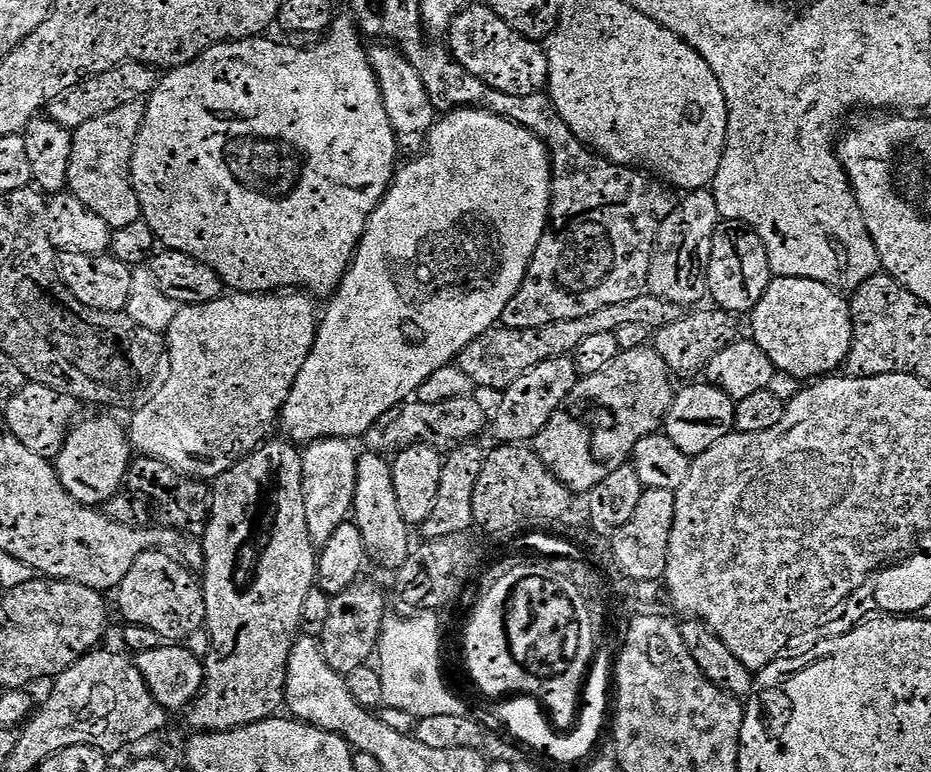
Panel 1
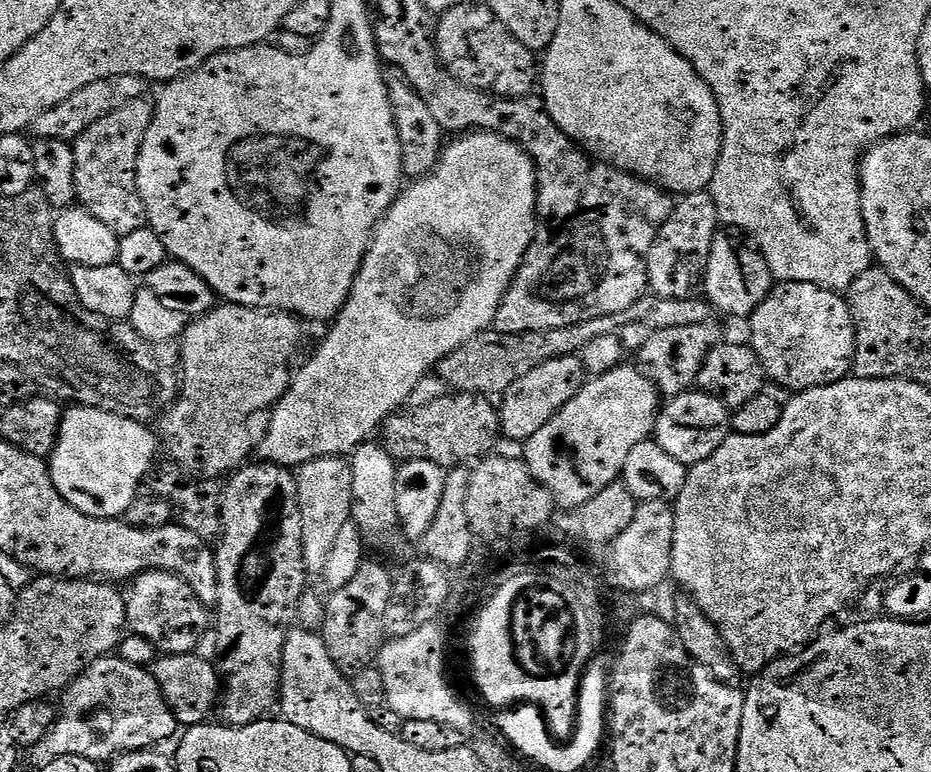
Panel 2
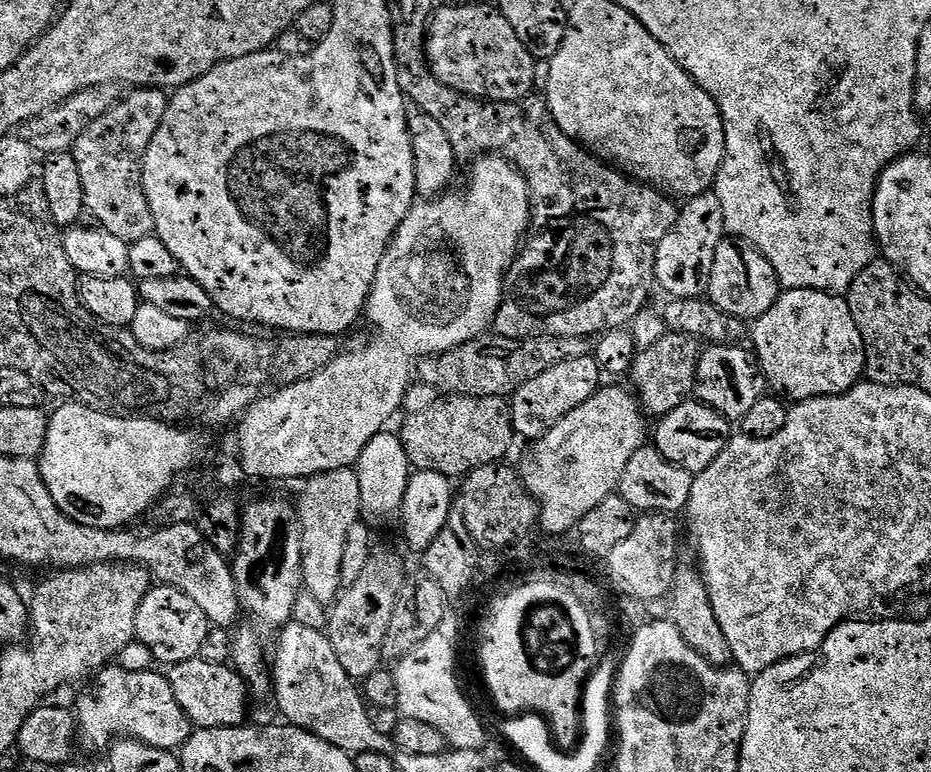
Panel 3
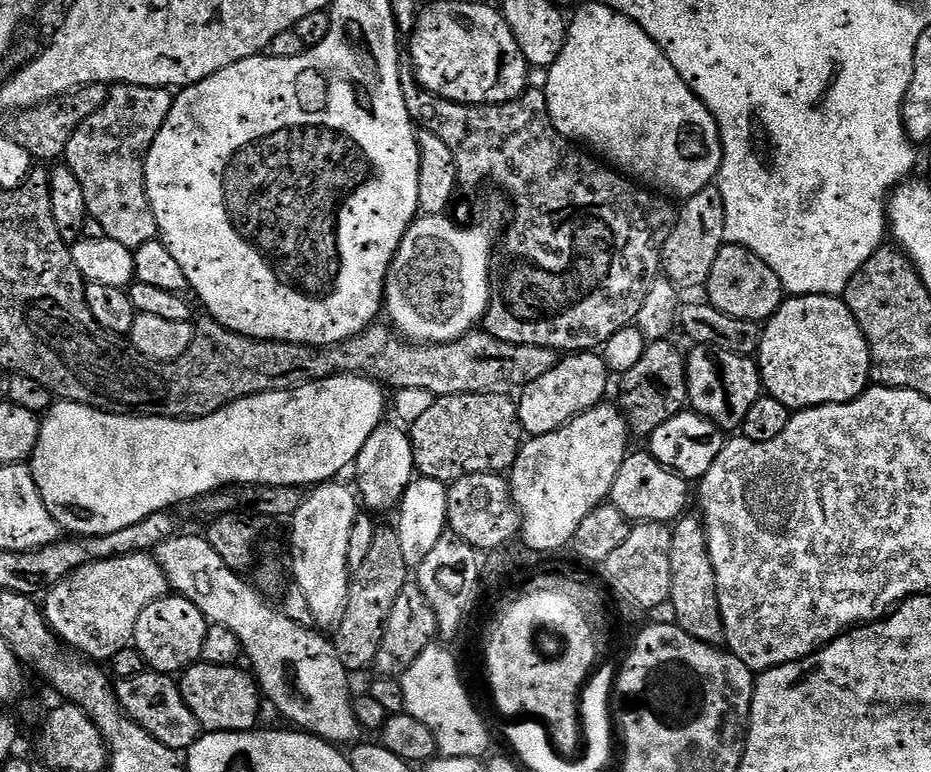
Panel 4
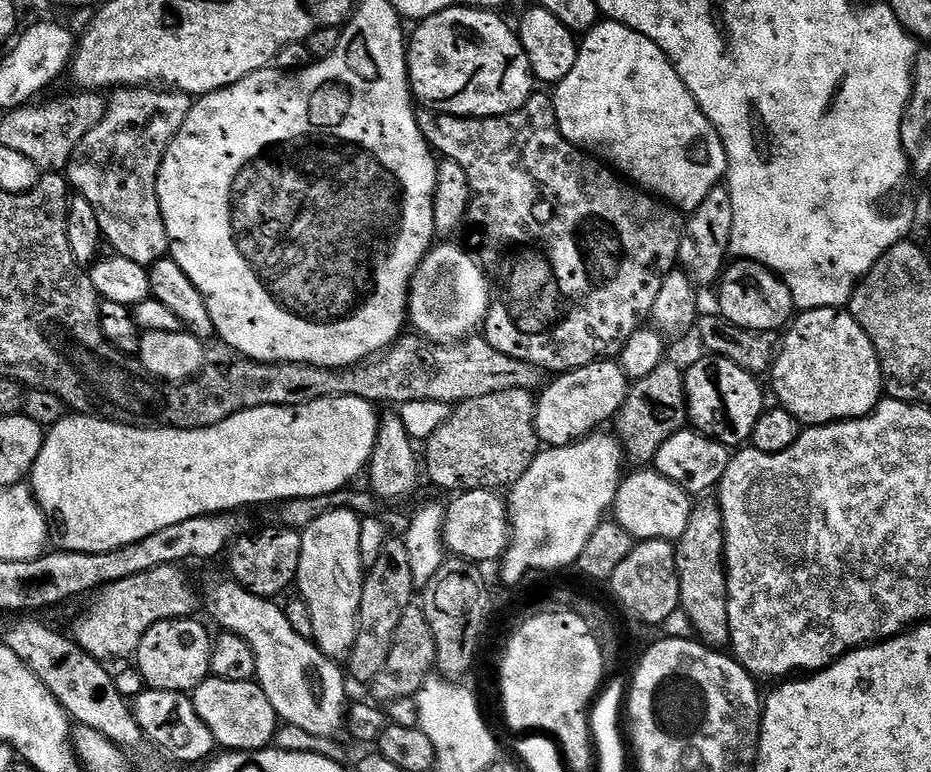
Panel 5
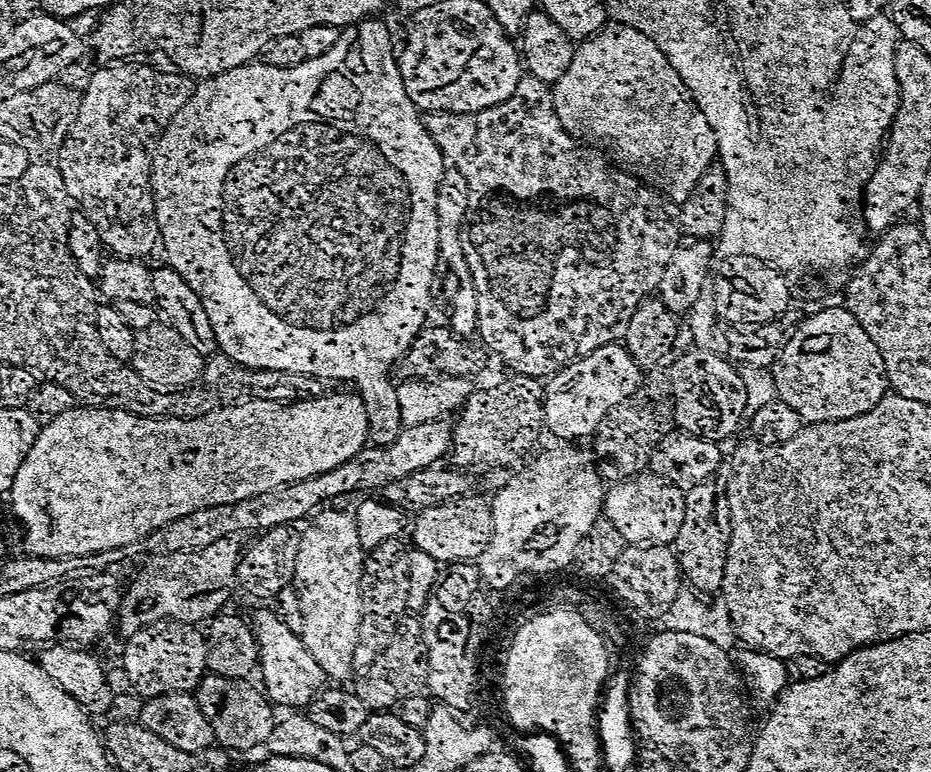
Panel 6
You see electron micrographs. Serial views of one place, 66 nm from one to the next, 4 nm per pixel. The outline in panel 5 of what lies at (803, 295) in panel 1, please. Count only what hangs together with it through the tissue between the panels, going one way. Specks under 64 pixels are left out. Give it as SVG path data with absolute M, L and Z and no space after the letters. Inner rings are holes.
M812 306L809 312L798 316L787 325L780 353L772 364L772 388L780 399L777 401L800 422L839 422L867 416L880 402L880 387L885 387L886 381L866 330L858 326L851 312L839 312L836 306Z

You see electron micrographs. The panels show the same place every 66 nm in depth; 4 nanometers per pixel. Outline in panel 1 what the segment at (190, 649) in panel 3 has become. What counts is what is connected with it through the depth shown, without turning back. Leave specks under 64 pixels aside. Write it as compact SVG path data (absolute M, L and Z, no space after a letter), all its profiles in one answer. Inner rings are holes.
M157 550L147 552L130 566L130 574L122 578L120 587L115 589L116 604L120 607L120 612L124 615L124 620L128 624L137 624L140 628L145 628L148 632L153 632L164 642L184 642L187 636L192 636L196 631L205 627L206 602L204 601L204 586L201 577L193 569L189 568L183 560L177 558L171 551Z

